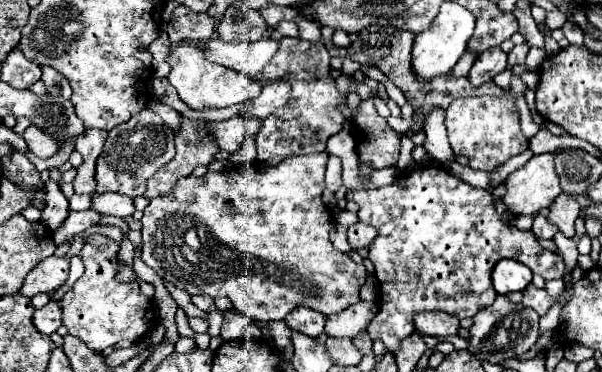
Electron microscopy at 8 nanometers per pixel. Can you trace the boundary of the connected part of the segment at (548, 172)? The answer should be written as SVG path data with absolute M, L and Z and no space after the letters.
M555 153L533 155L521 169L511 173L505 181L507 195L503 197L507 209L515 215L531 215L549 207L561 195L561 183L555 171Z

